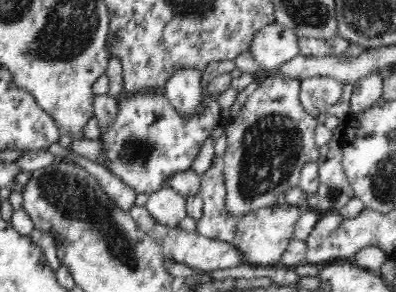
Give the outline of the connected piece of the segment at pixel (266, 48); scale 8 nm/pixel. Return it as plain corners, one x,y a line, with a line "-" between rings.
275,21
259,29
251,43
250,53
263,69
278,70
300,54
298,36
293,29

